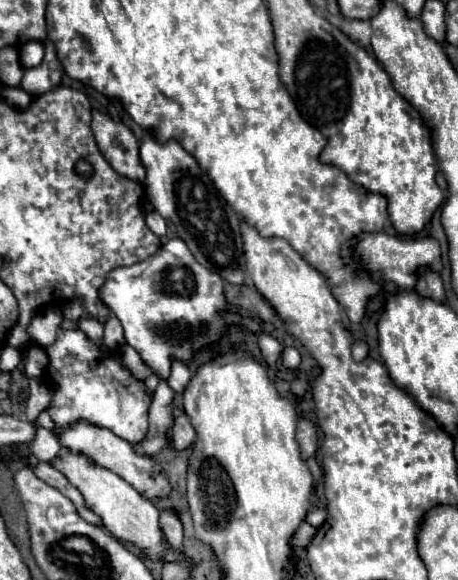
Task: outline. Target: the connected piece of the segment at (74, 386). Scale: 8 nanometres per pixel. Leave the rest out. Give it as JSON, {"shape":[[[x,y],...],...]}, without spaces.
{"shape":[[[59,328],[57,340],[51,346],[45,346],[43,350],[49,356],[49,366],[45,370],[43,380],[47,386],[53,388],[53,398],[51,398],[47,412],[49,412],[57,432],[69,424],[87,420],[93,426],[109,428],[115,436],[119,436],[131,444],[139,444],[141,440],[145,440],[147,428],[149,428],[147,410],[151,404],[151,392],[145,388],[143,380],[133,378],[133,374],[123,366],[119,352],[107,348],[101,340],[89,340],[83,330],[63,330],[63,328]]]}

